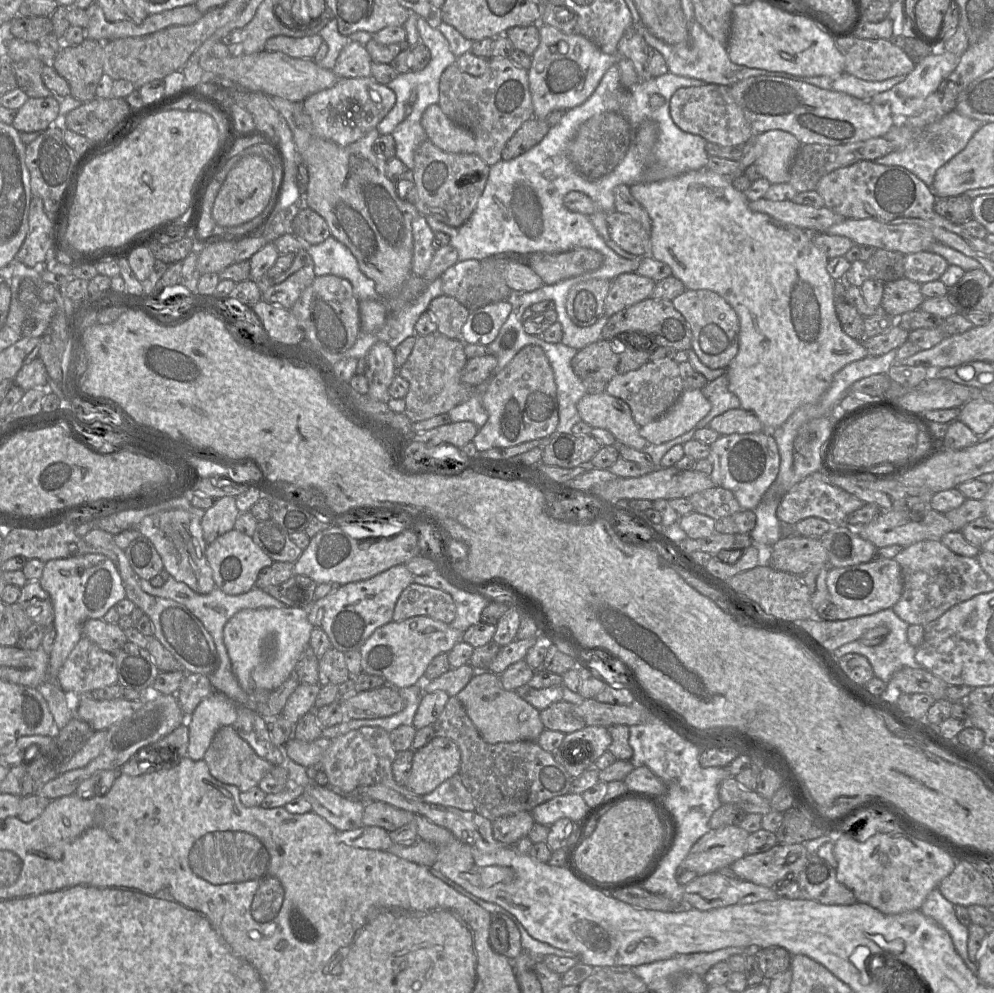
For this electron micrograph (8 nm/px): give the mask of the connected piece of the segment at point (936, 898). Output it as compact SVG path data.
M936 888L927 895L919 910L949 933L957 953L968 969L977 976L978 965L968 955L968 928L959 922L954 907Z

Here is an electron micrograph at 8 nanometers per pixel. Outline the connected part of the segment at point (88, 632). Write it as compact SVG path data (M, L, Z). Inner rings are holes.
M89 618L82 624L82 636L87 637L106 652L113 653L127 641L118 624L110 624L102 619Z

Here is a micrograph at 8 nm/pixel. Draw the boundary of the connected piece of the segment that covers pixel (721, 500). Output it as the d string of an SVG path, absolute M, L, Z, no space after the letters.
M715 486L688 498L695 512L707 515L715 520L730 516L742 510L735 495L728 489Z

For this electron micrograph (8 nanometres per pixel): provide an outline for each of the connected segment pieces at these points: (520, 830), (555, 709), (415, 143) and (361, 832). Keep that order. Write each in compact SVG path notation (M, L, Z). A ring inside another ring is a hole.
M522 811L492 821L493 835L503 845L511 845L528 836L535 821L530 812Z
M561 700L540 711L545 729L561 731L565 734L581 730L586 726L578 705Z
M417 96L414 103L407 110L404 120L394 129L392 137L395 140L395 157L401 160L408 170L414 168L414 153L416 148L423 142L418 127L418 120L422 119L424 111L430 105L424 103L424 99Z
M362 826L354 830L338 831L338 840L356 848L388 851L394 844L389 832L377 826Z

